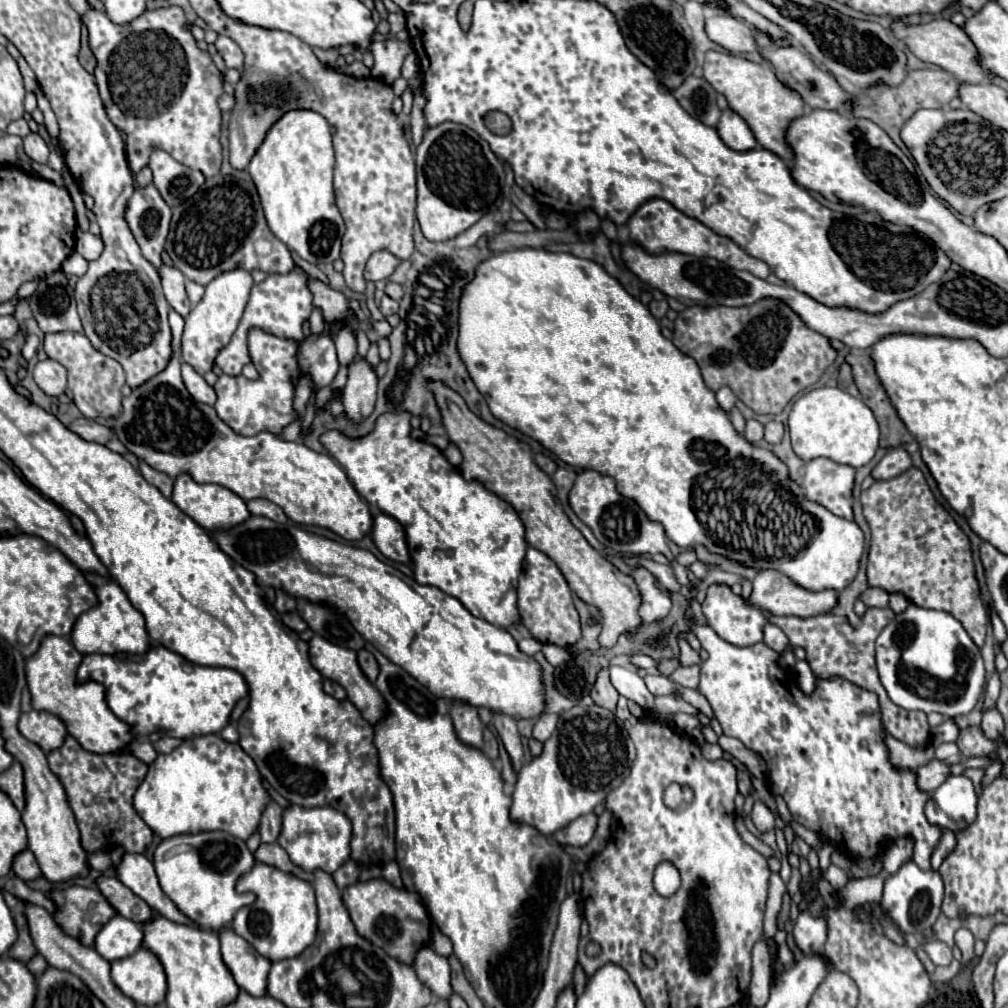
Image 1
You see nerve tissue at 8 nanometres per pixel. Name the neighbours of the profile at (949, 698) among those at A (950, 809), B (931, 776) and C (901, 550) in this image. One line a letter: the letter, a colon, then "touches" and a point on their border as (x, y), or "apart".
A: apart
B: apart
C: touches (953, 616)

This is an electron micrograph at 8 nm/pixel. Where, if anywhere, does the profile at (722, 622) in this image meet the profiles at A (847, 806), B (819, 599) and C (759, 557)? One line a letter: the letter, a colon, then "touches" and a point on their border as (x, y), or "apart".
A: touches (730, 642)
B: touches (750, 606)
C: apart

